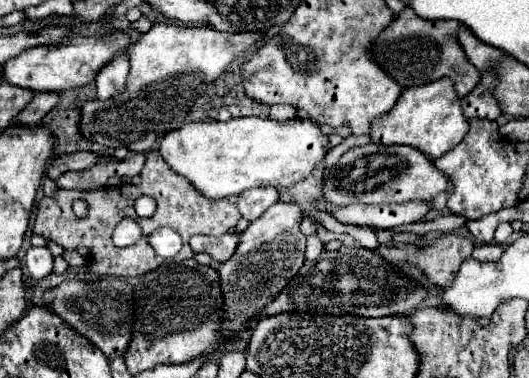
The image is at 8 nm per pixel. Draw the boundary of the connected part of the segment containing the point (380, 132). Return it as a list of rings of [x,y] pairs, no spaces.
[[[437,80],[437,84],[425,84],[425,88],[403,90],[397,104],[373,120],[369,136],[375,144],[413,146],[431,160],[437,160],[463,140],[465,132],[469,130],[467,126],[469,122],[461,112],[461,102],[457,96],[453,96],[453,86],[449,80]]]

